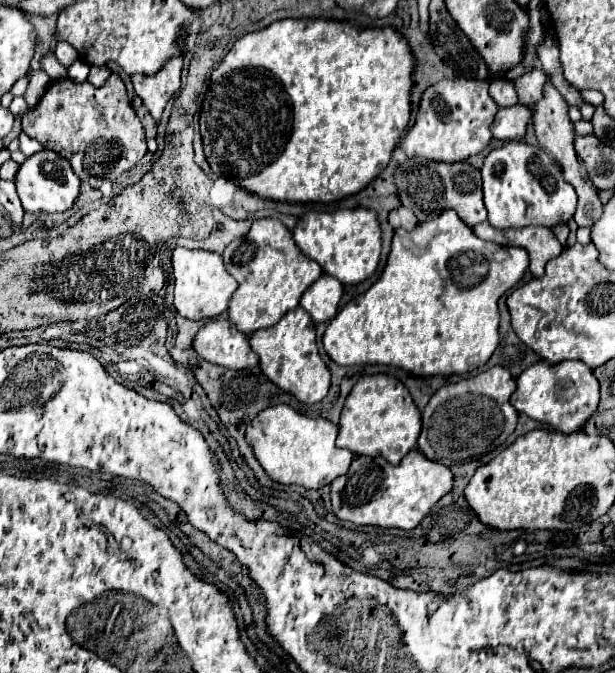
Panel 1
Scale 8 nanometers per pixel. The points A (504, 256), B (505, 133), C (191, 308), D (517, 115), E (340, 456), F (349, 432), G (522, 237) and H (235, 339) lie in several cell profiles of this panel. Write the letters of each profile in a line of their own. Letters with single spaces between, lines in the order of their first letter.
A
B D
C
E
F
G
H

